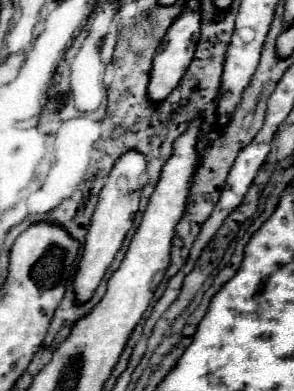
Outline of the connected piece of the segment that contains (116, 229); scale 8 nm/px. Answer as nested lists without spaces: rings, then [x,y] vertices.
[[[128,151],[126,155],[122,155],[116,161],[104,189],[100,191],[100,199],[98,199],[98,205],[94,209],[88,233],[86,233],[82,261],[80,261],[76,277],[74,277],[74,293],[76,293],[76,303],[78,305],[92,299],[98,283],[106,275],[106,269],[114,261],[114,257],[120,251],[120,245],[122,245],[128,229],[132,227],[132,219],[134,219],[134,215],[138,211],[138,203],[140,203],[140,189],[142,189],[142,179],[144,179],[142,173],[144,173],[144,169],[146,169],[144,157],[140,153],[136,153],[136,151]]]

